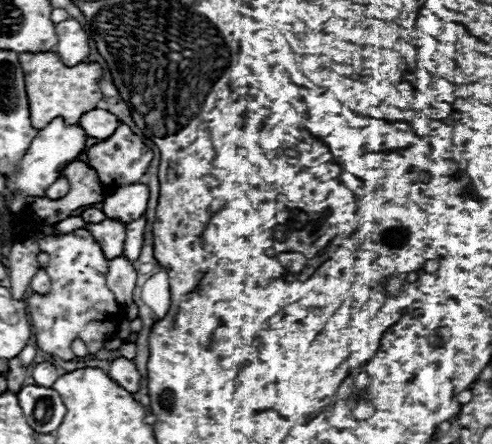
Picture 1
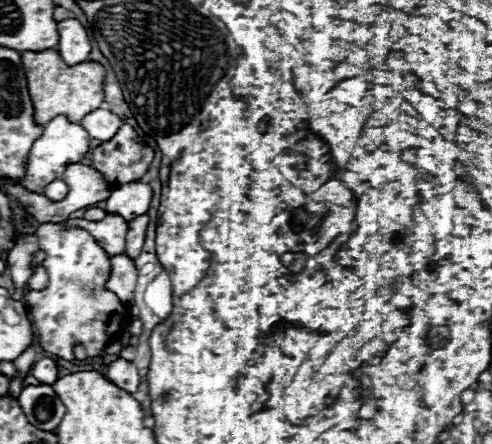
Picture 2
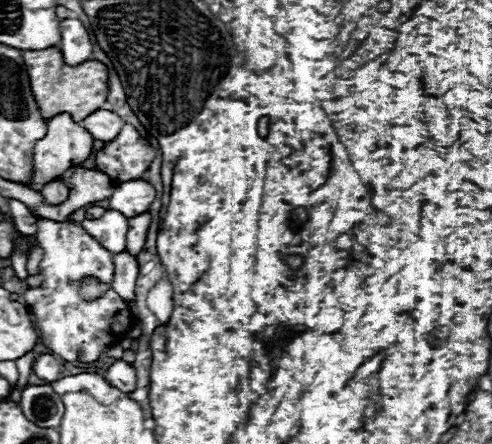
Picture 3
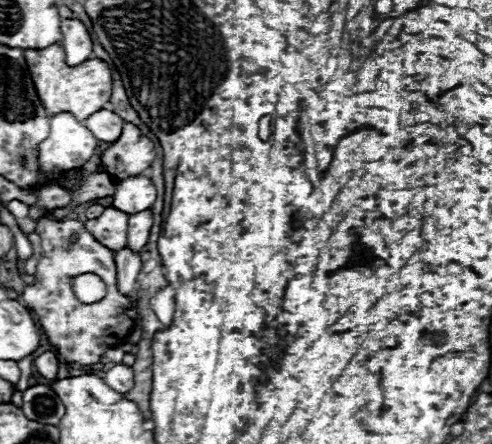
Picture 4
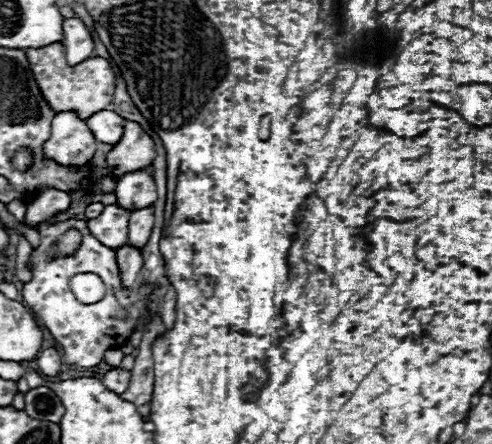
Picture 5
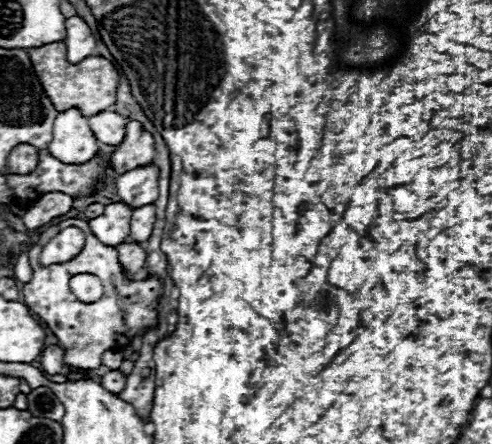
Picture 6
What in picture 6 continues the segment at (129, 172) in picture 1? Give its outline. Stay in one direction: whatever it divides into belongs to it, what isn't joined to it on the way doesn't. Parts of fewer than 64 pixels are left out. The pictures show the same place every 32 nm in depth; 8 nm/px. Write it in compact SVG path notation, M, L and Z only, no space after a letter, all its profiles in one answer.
M128 120L126 138L122 140L122 146L118 146L110 156L110 166L116 174L124 174L134 166L146 166L146 162L154 160L154 154L156 148L152 134L146 132L138 120Z

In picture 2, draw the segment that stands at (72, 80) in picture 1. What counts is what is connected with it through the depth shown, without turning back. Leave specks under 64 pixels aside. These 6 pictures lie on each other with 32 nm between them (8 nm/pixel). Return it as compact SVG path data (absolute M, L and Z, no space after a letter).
M58 50L22 52L22 64L28 78L28 90L34 102L36 118L46 126L54 116L66 114L70 122L80 122L86 114L100 108L104 102L104 78L106 70L98 62L82 62L78 66L66 66Z

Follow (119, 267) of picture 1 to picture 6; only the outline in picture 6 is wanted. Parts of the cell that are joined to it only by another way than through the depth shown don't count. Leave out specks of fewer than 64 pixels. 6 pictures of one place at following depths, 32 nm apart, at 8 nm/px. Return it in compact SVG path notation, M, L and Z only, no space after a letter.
M122 242L116 246L116 250L118 260L122 262L122 266L126 266L126 270L130 270L130 278L134 278L136 272L146 264L146 252L138 242Z

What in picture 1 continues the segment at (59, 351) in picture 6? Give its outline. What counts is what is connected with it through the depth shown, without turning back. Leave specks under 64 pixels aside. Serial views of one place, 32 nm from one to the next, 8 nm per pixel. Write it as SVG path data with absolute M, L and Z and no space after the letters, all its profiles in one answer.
M40 362L36 366L32 366L32 378L36 380L36 384L52 388L52 384L58 380L60 372L52 362Z

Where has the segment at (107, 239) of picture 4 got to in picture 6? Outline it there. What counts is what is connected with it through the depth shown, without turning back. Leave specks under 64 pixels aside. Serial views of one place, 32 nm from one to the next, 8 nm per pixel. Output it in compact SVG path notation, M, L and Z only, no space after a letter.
M114 202L104 208L104 214L90 220L90 228L102 242L108 246L118 246L118 242L126 242L130 236L130 220L132 220L132 206L124 202Z

